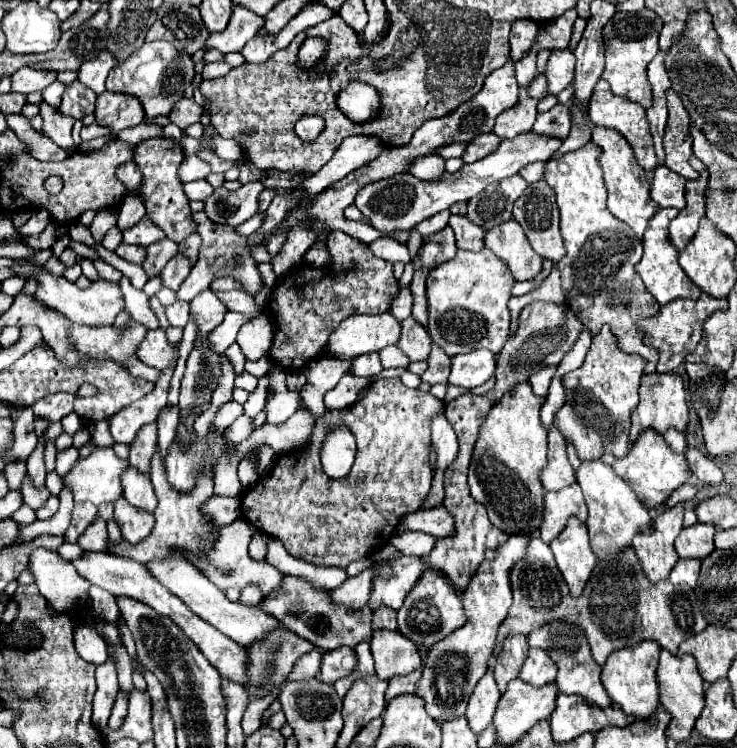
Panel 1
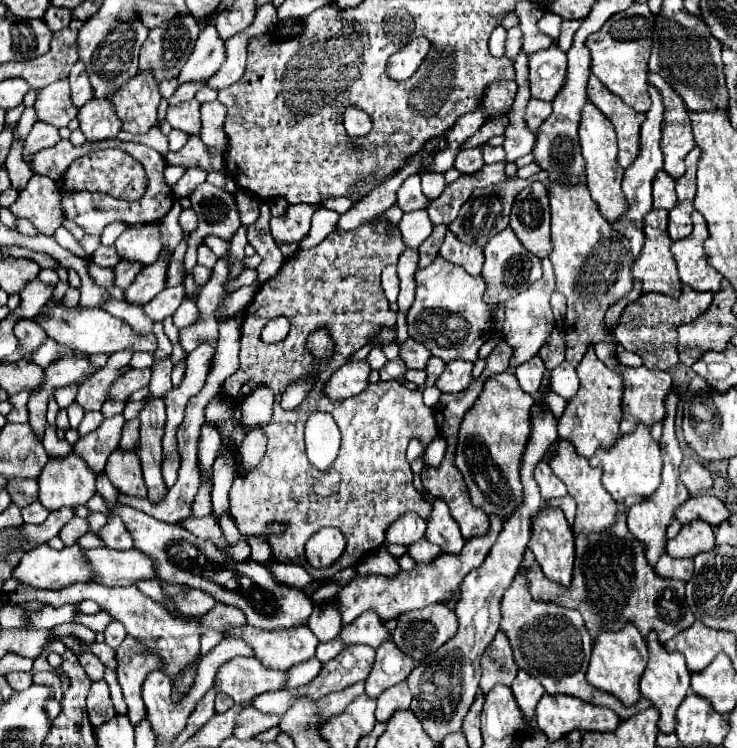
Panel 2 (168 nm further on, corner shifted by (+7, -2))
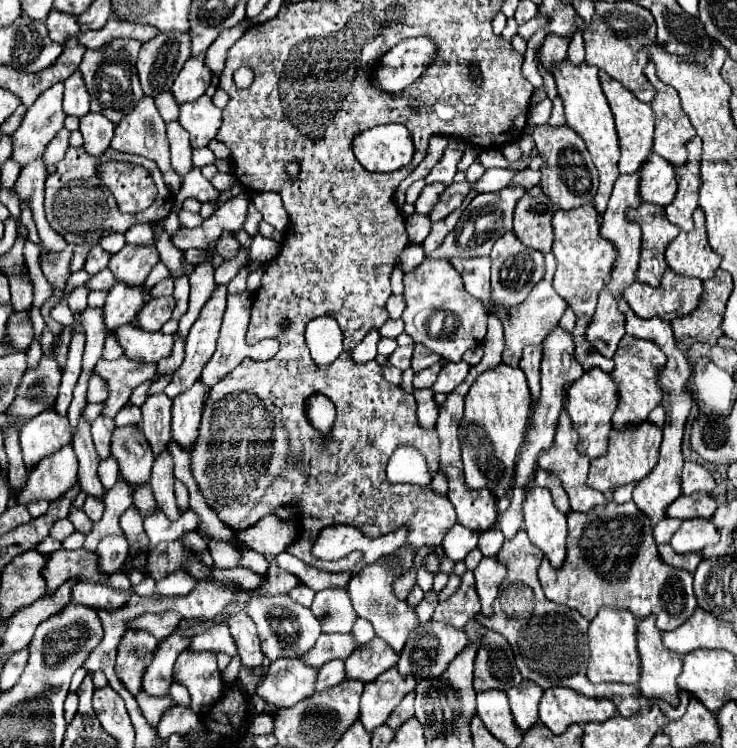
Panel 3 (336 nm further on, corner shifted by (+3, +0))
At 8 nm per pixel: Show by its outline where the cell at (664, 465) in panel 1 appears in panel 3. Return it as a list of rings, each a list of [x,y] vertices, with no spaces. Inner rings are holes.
[[[641,422],[635,428],[625,430],[613,430],[609,436],[609,450],[603,458],[591,460],[587,486],[599,492],[609,492],[617,486],[637,482],[641,476],[649,474],[653,470],[653,464],[657,464],[657,448],[661,444],[661,428],[653,426],[651,422]]]

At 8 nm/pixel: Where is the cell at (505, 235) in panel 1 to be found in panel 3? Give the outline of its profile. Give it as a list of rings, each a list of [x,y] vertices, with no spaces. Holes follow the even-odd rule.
[[[505,232],[491,250],[491,292],[493,292],[493,304],[521,304],[531,288],[543,278],[545,274],[545,258],[541,252],[533,248],[525,248],[517,240],[513,232]]]

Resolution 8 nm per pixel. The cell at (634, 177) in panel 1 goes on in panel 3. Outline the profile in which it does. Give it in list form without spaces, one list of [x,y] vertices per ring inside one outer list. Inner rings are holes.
[[[569,58],[553,64],[551,68],[553,68],[551,74],[553,74],[555,82],[557,82],[559,98],[563,100],[567,126],[571,130],[575,130],[585,140],[587,150],[589,150],[589,154],[593,158],[593,164],[595,164],[595,168],[599,172],[599,192],[595,196],[595,208],[597,208],[597,212],[605,212],[607,200],[609,200],[611,190],[613,190],[613,184],[619,178],[619,170],[617,170],[619,144],[617,144],[613,114],[611,114],[611,108],[609,108],[609,104],[605,100],[605,94],[601,90],[599,70],[593,68],[593,66],[587,66],[585,62],[573,64]]]

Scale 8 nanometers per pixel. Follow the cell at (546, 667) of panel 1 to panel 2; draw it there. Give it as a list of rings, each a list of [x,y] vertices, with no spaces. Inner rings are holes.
[[[519,670],[513,684],[511,684],[511,690],[515,694],[515,700],[517,700],[523,716],[527,720],[531,720],[535,714],[537,702],[545,694],[545,688],[541,686],[541,682],[533,674],[529,674],[527,670]]]

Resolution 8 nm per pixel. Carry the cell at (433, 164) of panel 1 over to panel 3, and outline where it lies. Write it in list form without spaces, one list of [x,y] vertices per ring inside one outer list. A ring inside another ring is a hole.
[[[433,184],[433,186],[425,186],[421,196],[417,198],[417,204],[415,204],[415,212],[417,214],[431,214],[433,206],[437,204],[441,192],[445,190],[445,184]]]

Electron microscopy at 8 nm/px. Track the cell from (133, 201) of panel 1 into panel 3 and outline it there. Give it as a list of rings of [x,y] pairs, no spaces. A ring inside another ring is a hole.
[[[113,234],[113,236],[105,236],[105,240],[101,240],[101,248],[107,254],[115,254],[125,246],[125,236],[121,234]]]

